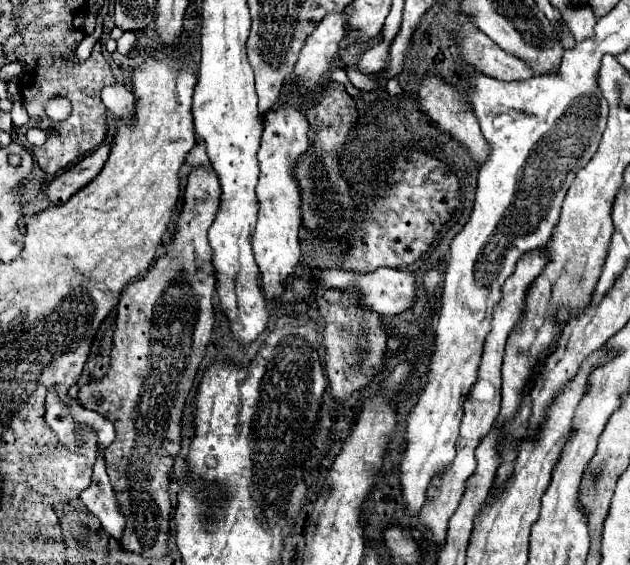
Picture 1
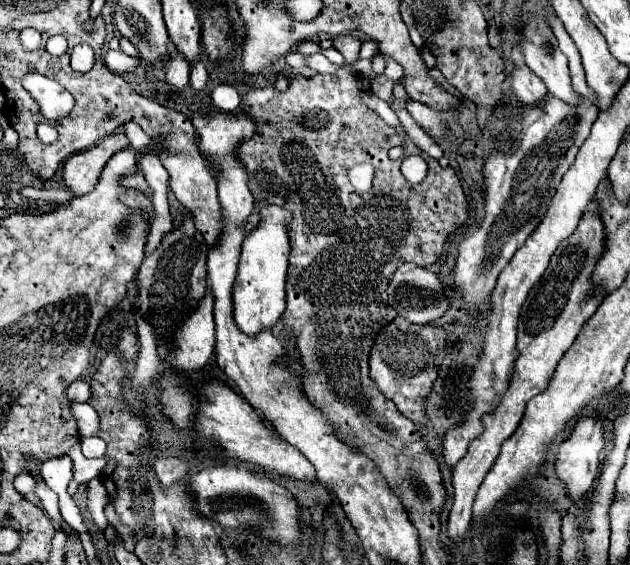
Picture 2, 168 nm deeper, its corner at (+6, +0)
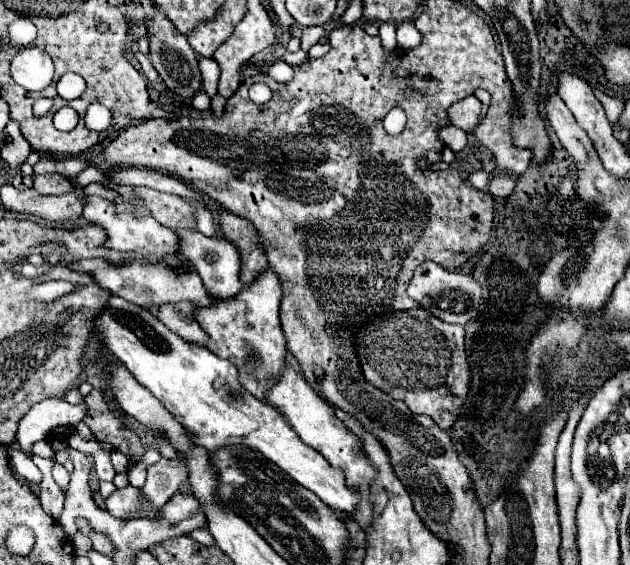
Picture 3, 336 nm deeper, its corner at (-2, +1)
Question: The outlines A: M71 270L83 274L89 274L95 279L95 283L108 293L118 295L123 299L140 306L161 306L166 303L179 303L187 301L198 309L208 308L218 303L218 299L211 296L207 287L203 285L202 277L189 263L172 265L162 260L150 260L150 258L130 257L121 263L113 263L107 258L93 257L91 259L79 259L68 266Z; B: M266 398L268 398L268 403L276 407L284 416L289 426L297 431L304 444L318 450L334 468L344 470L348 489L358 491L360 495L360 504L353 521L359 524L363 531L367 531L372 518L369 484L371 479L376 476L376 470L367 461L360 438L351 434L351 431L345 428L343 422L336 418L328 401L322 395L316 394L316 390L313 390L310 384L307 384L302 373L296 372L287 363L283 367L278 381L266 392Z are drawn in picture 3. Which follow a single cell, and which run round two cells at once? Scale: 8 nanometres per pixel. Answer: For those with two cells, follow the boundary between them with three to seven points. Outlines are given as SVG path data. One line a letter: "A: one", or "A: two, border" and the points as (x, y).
A: one
B: one

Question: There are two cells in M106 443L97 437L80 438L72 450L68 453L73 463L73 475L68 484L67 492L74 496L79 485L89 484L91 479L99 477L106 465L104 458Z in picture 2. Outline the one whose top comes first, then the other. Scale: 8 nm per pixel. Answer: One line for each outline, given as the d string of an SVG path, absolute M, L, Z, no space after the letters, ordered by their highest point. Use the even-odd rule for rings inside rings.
M97 437L80 438L83 456L87 458L101 458L106 453L106 443Z
M78 442L72 450L68 453L71 457L73 463L73 475L71 482L68 484L67 492L69 495L74 496L78 491L79 485L89 484L91 479L99 477L101 475L103 468L106 465L106 460L104 457L101 458L87 458L83 456L83 452Z

